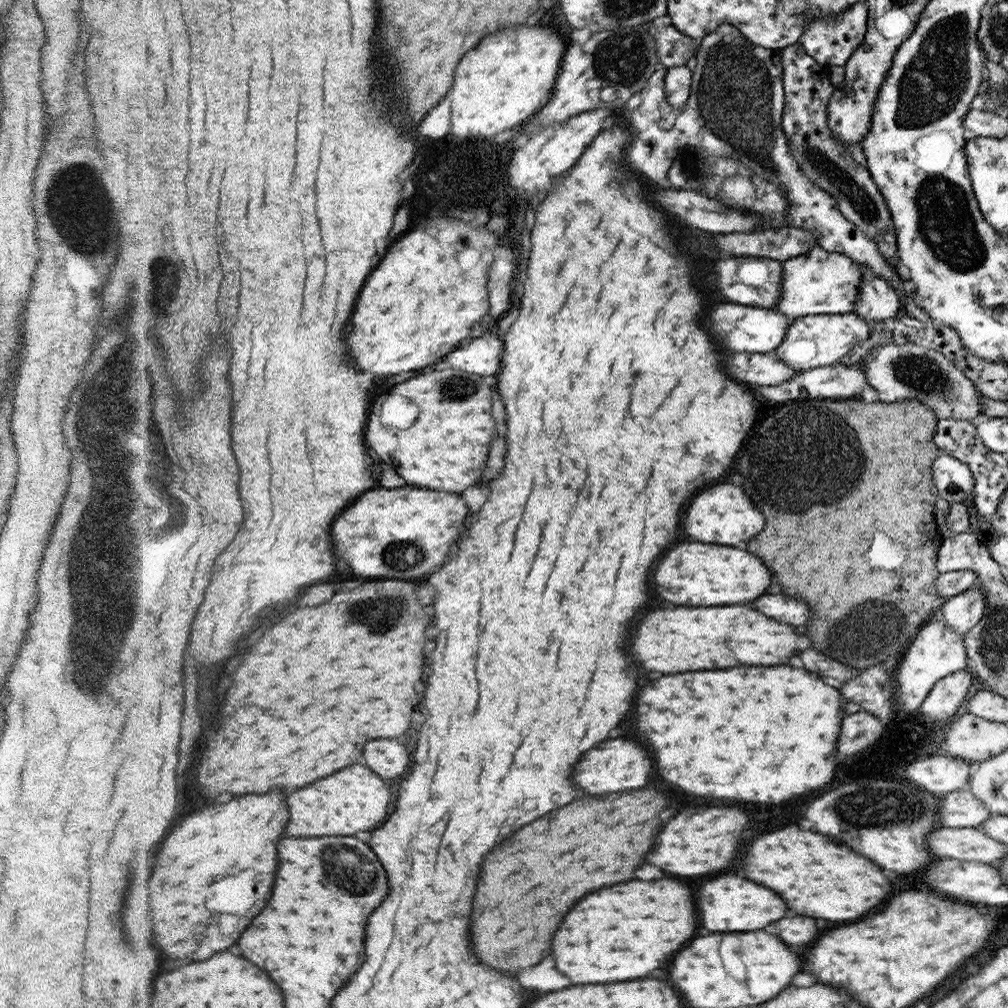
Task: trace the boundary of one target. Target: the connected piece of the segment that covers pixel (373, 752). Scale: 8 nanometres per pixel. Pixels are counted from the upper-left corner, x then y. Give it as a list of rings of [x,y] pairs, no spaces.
[[[374,740],[366,746],[366,762],[384,778],[394,778],[410,768],[410,754],[398,740]]]

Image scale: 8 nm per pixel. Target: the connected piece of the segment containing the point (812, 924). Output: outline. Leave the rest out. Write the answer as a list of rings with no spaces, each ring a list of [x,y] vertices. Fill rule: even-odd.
[[[794,916],[794,918],[782,918],[782,922],[776,922],[774,926],[770,926],[768,932],[778,934],[780,938],[786,938],[786,942],[790,942],[792,946],[804,946],[818,936],[818,926],[814,918]]]

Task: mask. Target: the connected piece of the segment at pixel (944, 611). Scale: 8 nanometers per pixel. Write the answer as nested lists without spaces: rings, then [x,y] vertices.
[[[970,587],[966,592],[948,599],[940,607],[940,617],[945,623],[964,637],[967,630],[979,624],[985,611],[984,594]]]

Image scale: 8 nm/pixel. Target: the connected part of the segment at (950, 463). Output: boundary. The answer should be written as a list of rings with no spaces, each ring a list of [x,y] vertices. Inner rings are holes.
[[[939,453],[933,463],[933,481],[944,500],[949,503],[969,502],[976,478],[969,466],[961,459]]]

